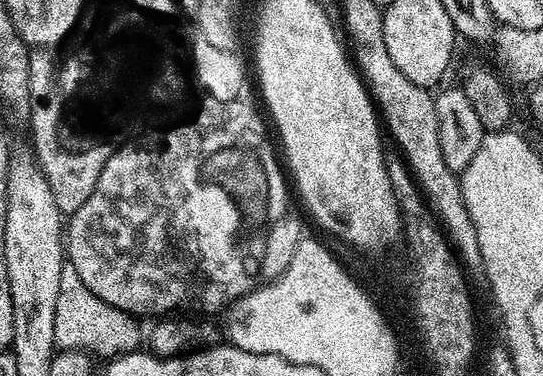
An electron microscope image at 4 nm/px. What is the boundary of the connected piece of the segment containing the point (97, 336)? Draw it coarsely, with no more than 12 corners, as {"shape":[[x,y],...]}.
{"shape":[[65,264],[58,349],[103,360],[142,347],[132,313],[92,294]]}

